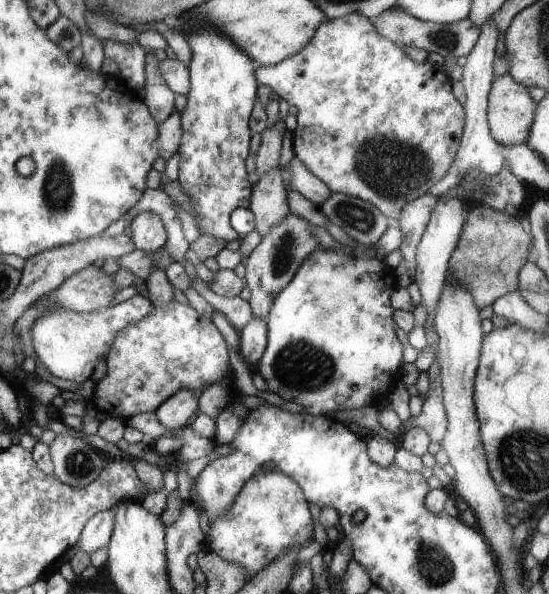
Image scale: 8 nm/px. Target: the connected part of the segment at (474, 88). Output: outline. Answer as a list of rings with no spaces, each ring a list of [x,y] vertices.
[[[489,20],[489,22],[487,21],[483,24],[480,28],[477,44],[475,44],[473,50],[466,56],[467,64],[461,69],[462,72],[459,79],[465,89],[465,110],[468,111],[468,121],[465,122],[464,140],[460,142],[460,150],[456,154],[456,160],[453,161],[449,174],[445,174],[445,178],[441,178],[441,182],[437,182],[429,190],[429,193],[437,197],[441,197],[447,190],[451,190],[451,188],[456,188],[459,182],[463,180],[463,176],[467,172],[471,172],[471,170],[479,170],[479,172],[485,172],[485,174],[493,176],[493,174],[499,174],[501,168],[506,166],[506,159],[499,152],[499,143],[495,142],[493,136],[491,136],[487,120],[488,94],[495,78],[493,62],[495,62],[495,56],[497,56],[495,52],[497,52],[499,34],[501,34],[501,30],[495,28],[493,20]]]

